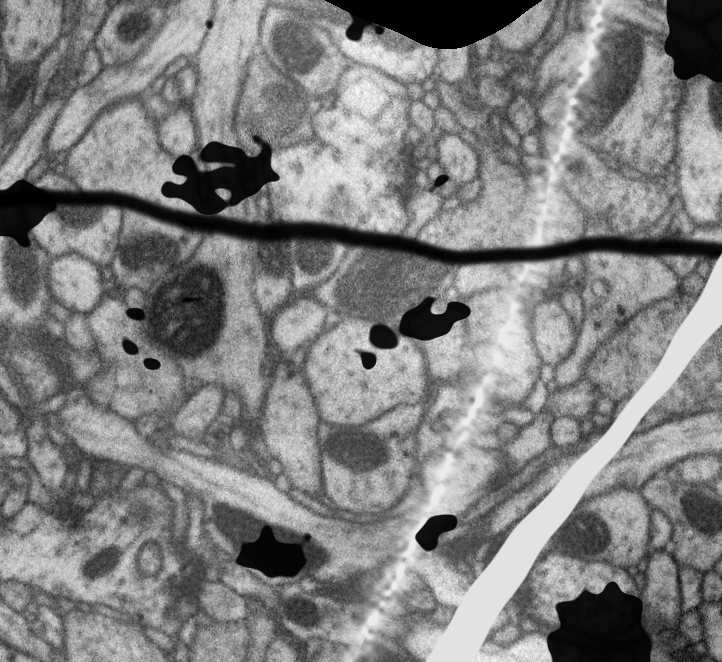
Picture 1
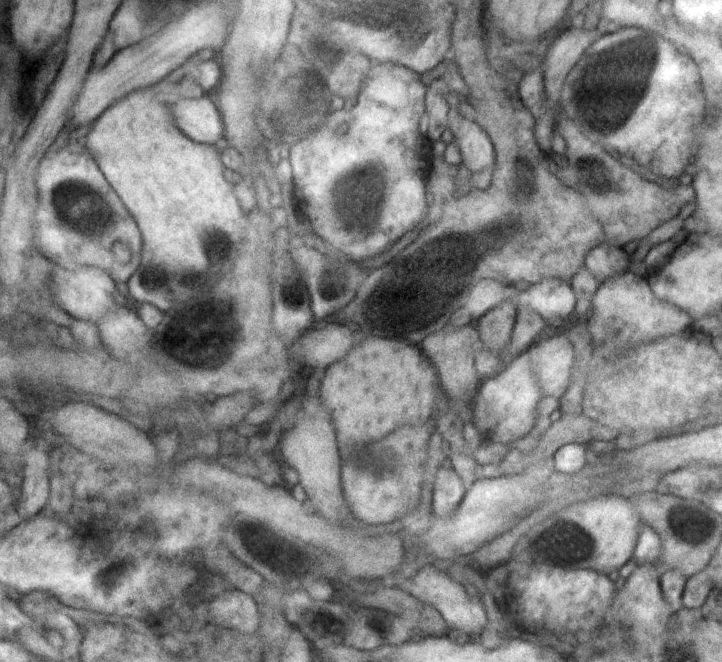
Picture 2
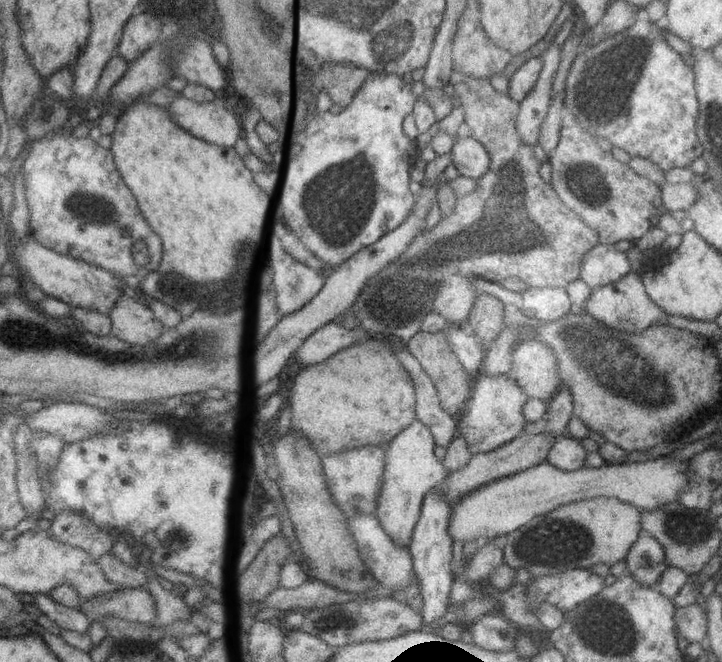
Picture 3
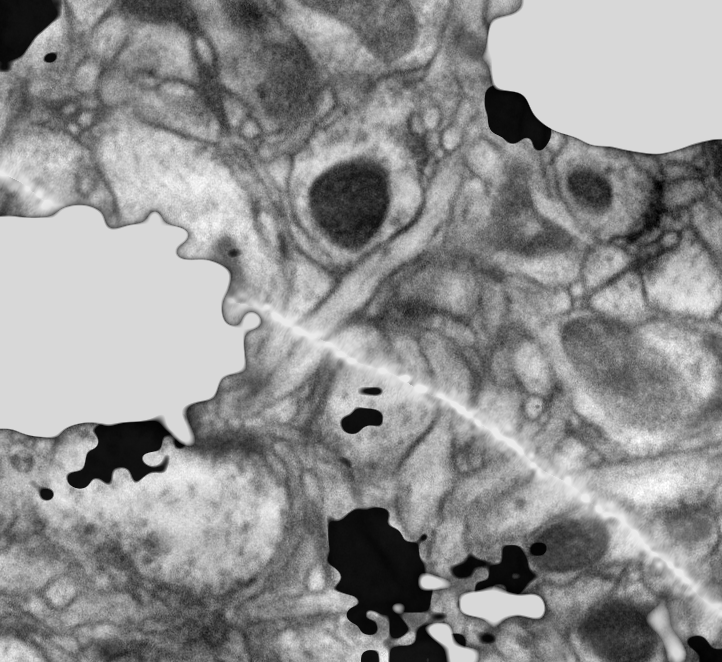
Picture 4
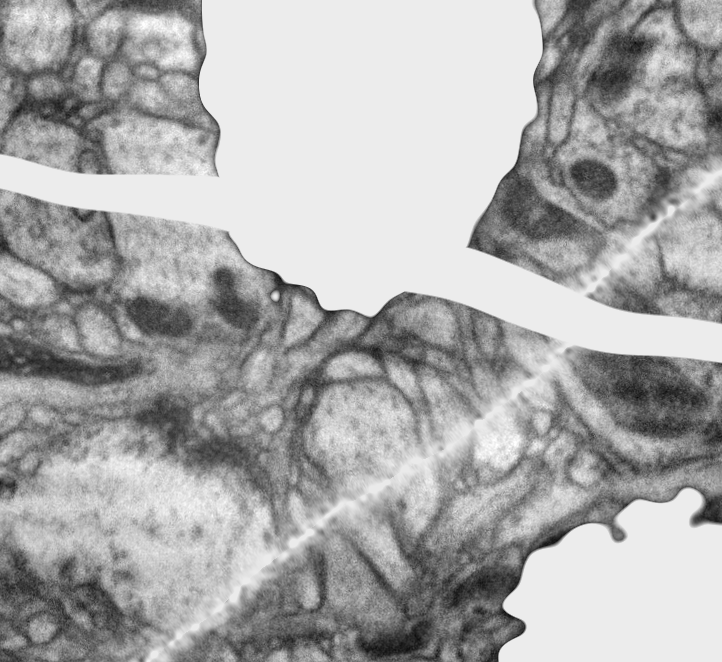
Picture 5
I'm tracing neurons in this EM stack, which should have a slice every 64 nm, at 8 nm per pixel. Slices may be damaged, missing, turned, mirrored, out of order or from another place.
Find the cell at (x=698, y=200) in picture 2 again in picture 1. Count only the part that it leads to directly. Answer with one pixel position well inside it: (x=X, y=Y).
(x=712, y=123)

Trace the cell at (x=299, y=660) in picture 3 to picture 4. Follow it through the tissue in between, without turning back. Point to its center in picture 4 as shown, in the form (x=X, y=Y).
(x=319, y=644)

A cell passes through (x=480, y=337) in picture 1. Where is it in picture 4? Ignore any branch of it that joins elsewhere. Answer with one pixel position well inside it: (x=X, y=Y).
(x=494, y=301)

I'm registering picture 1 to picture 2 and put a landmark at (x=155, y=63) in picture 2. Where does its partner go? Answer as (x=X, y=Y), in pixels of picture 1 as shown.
(x=137, y=78)

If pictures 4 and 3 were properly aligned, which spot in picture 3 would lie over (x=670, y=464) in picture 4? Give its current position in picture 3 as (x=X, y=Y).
(x=671, y=468)

